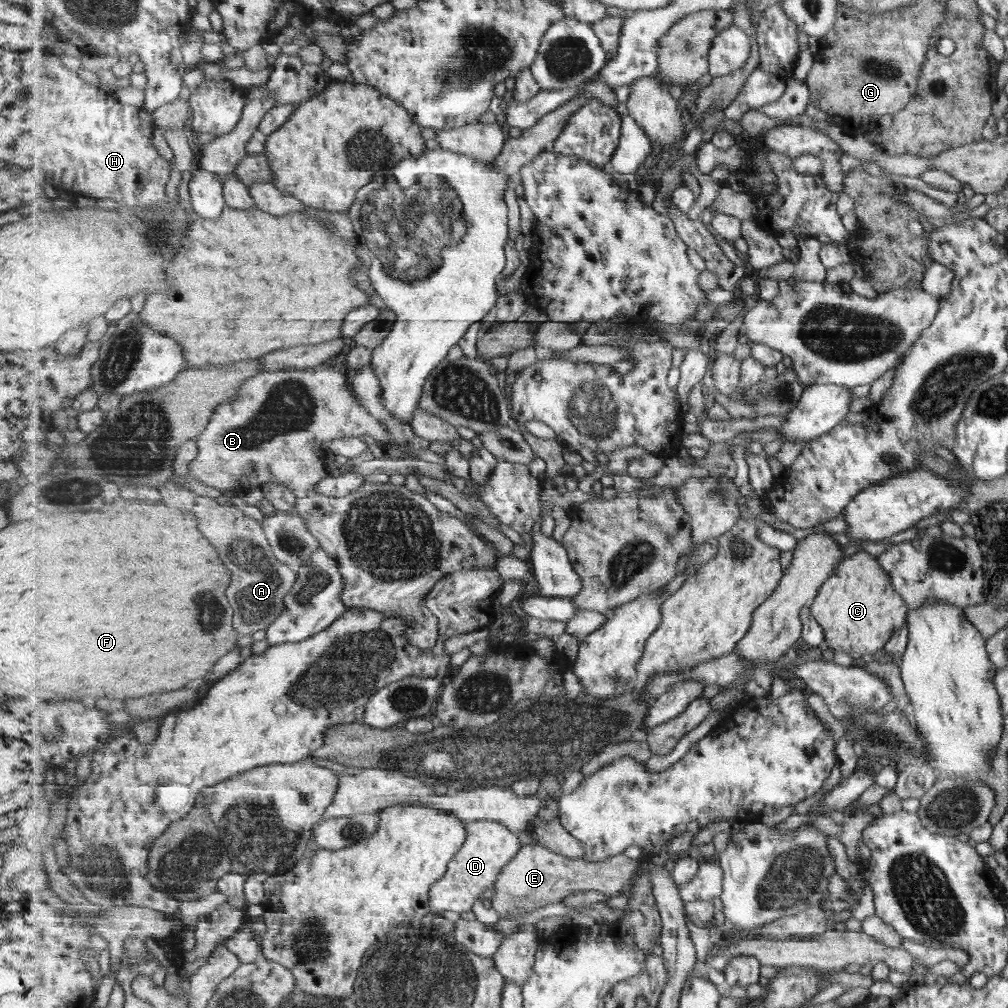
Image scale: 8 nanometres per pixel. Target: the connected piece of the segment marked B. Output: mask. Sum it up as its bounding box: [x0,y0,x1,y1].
[190,365,394,498]

